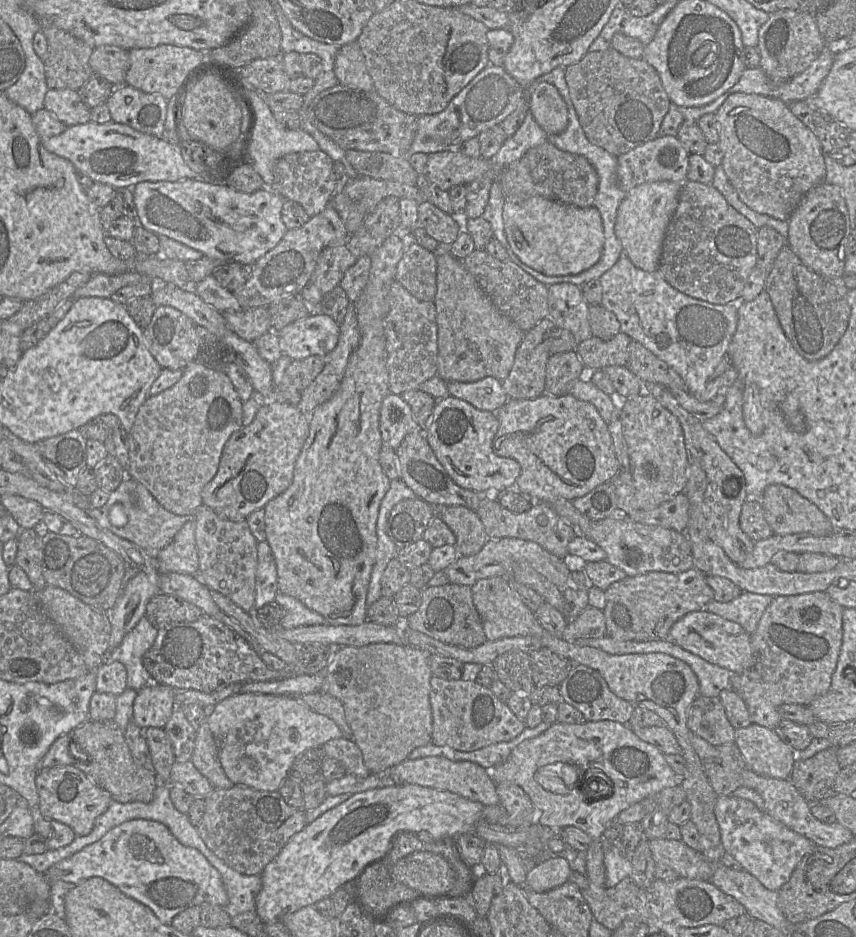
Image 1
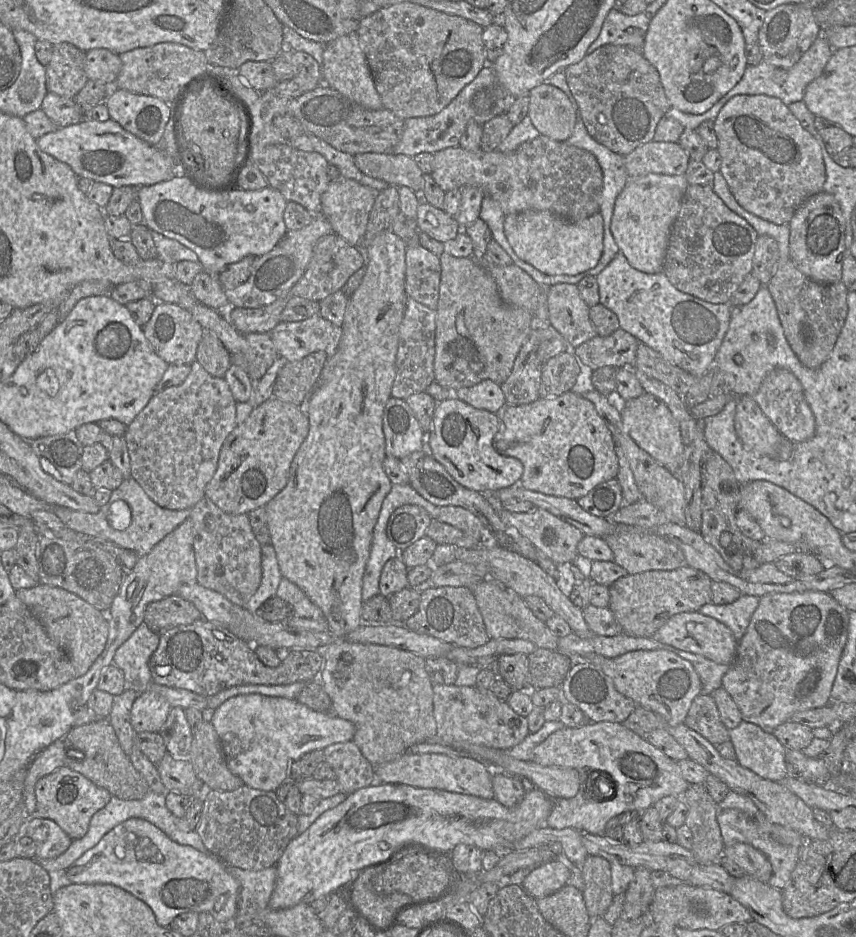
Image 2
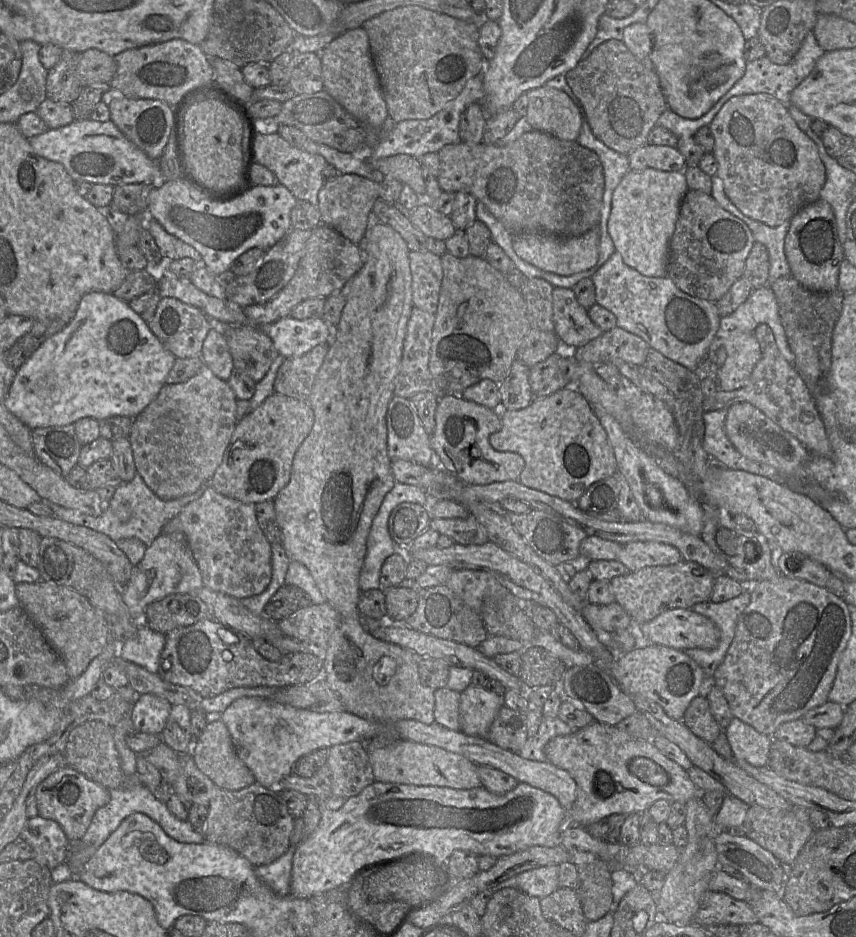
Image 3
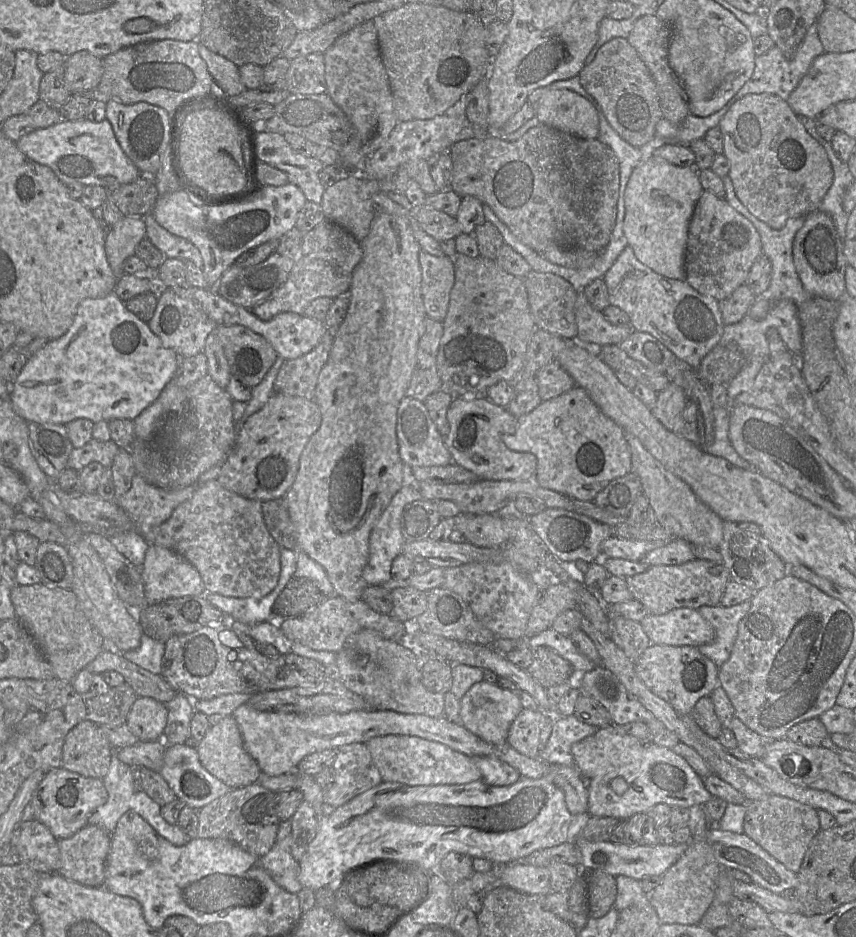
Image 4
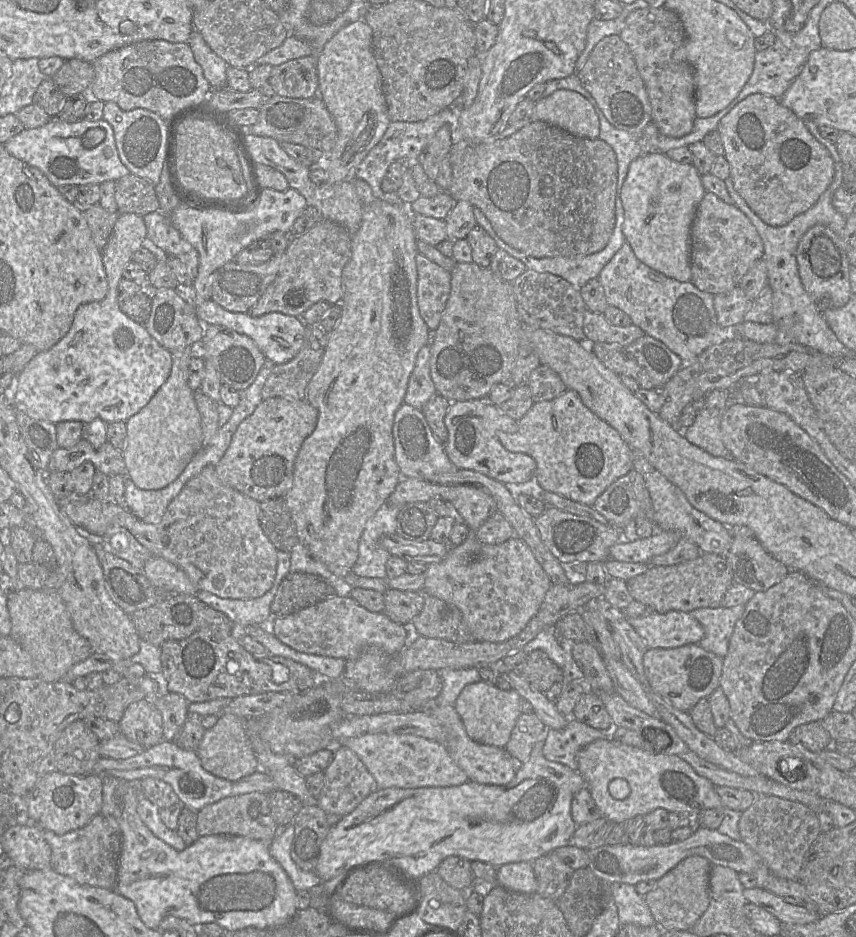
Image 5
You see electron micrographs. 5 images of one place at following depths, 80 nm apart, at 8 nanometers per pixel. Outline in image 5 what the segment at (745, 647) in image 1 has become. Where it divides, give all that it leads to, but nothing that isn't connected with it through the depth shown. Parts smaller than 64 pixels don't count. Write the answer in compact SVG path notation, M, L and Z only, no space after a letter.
M651 612L627 620L648 648L676 648L697 644L705 635L702 625L689 612Z

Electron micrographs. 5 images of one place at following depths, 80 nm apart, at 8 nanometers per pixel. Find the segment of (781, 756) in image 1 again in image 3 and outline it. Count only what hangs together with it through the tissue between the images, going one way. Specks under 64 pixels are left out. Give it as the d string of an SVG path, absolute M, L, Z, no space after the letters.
M734 717L725 730L733 758L746 761L755 767L768 765L774 738L758 732L752 726Z

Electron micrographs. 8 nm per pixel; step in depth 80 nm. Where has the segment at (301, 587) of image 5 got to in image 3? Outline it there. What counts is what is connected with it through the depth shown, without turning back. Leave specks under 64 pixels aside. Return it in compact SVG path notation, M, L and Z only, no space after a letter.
M294 585L281 586L267 601L264 617L276 622L311 605L309 595Z

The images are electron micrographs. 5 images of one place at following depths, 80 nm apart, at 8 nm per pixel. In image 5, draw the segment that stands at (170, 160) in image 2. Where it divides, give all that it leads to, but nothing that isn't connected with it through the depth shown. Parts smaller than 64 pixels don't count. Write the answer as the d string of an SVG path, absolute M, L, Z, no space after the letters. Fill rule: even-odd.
M51 118L47 124L41 127L24 129L5 142L3 146L13 157L38 168L55 187L99 185L105 181L117 181L130 174L119 158L113 129L103 119L98 121L82 119L75 123L67 123L58 118ZM96 127L105 131L105 139L96 147L87 149L82 145L82 137L87 130Z

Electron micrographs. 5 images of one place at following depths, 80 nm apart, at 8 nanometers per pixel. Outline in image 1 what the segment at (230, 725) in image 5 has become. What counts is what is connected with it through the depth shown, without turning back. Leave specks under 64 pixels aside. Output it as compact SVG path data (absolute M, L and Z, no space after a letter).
M206 721L197 730L191 762L215 789L229 789L234 786L221 766L216 743Z

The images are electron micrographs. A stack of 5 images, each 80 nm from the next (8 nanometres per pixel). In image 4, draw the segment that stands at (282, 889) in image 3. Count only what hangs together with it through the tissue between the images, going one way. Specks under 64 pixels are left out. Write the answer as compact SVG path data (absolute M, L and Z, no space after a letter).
M292 834L277 842L260 863L273 880L283 889L297 894L303 887L298 881L299 865L291 854Z

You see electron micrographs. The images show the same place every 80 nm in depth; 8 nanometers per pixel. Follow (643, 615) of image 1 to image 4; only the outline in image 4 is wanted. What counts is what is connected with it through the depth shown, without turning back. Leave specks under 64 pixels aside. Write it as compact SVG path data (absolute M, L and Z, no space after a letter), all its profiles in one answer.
M693 559L681 565L650 566L644 572L625 578L632 599L641 602L649 614L662 615L678 608L697 610L702 606L717 606L724 594L728 582L731 580L729 570L721 561Z

